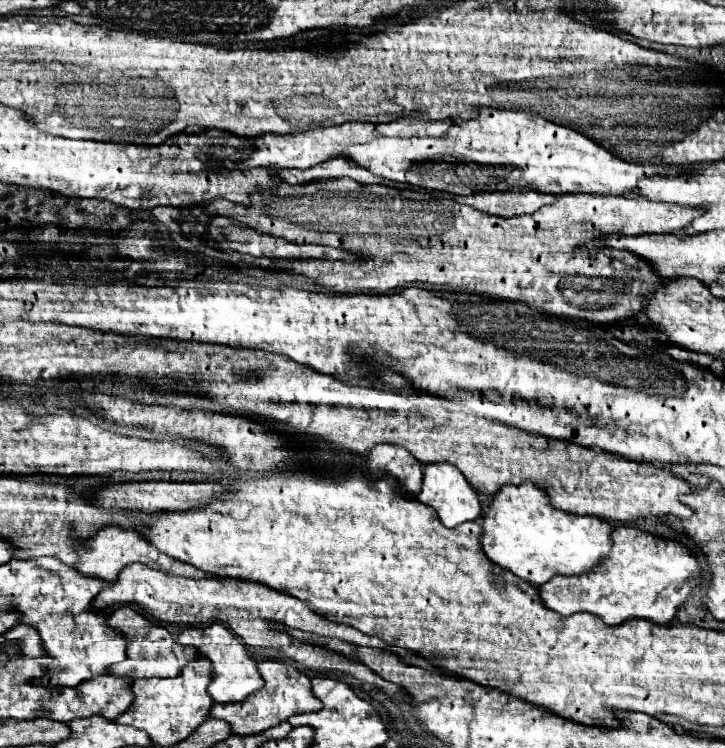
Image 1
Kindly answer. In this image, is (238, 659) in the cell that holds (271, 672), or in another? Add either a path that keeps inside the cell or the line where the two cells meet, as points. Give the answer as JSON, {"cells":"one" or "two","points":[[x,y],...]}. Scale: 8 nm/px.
{"cells":"two","points":[[215,703],[242,702],[248,698],[248,695],[254,694],[254,691],[261,690],[264,686],[264,680],[260,673],[258,673],[256,664]]}

